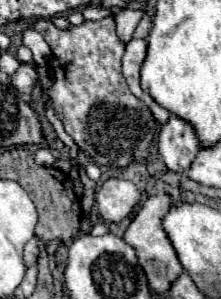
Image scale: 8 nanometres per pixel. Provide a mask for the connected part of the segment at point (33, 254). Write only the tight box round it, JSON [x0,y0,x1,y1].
[24,237,38,267]

